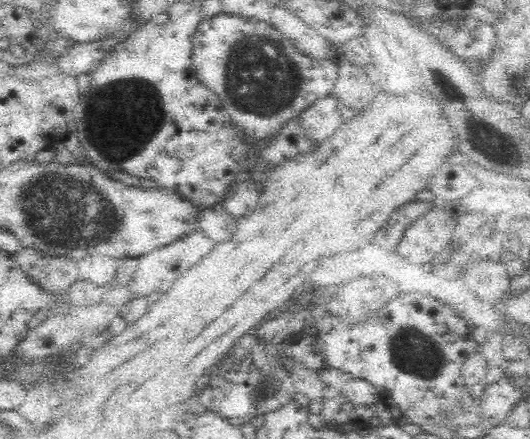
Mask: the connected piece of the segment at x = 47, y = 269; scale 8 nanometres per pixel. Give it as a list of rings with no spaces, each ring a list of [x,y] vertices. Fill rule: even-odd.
[[[19,250],[16,261],[26,280],[48,294],[59,295],[81,282],[78,263],[68,259],[49,259],[31,251]]]

